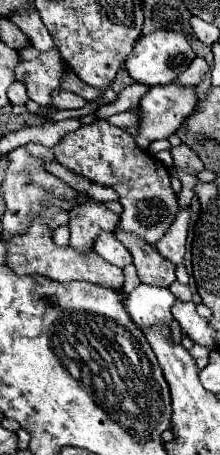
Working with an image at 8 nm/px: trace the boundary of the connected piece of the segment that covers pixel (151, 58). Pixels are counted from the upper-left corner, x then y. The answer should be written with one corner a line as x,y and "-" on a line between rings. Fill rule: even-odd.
158,30
152,32
150,36
138,38
132,54
126,58
126,68
136,82
142,82
146,86
158,86
174,82
180,76
180,72
184,72
190,66
194,56
196,56
194,50
190,48
188,40
182,34
172,30

